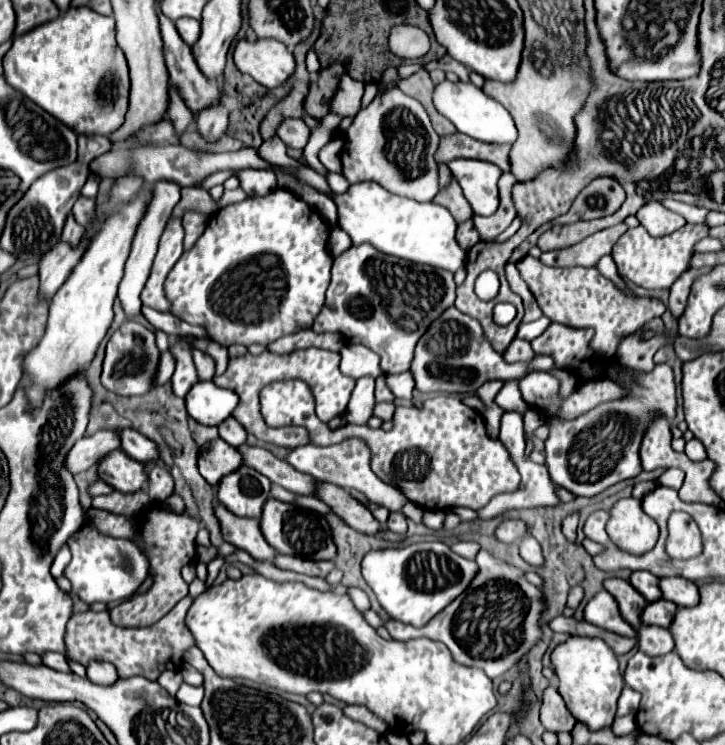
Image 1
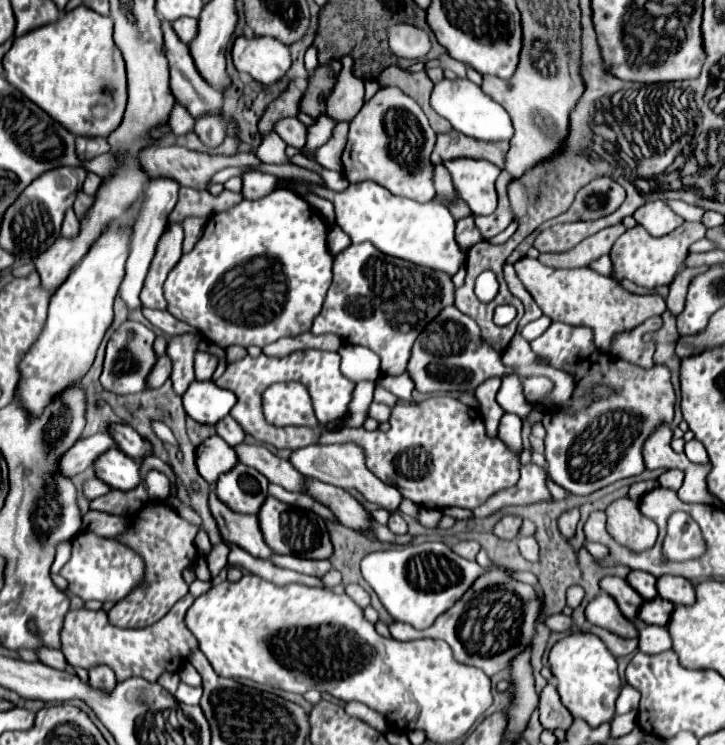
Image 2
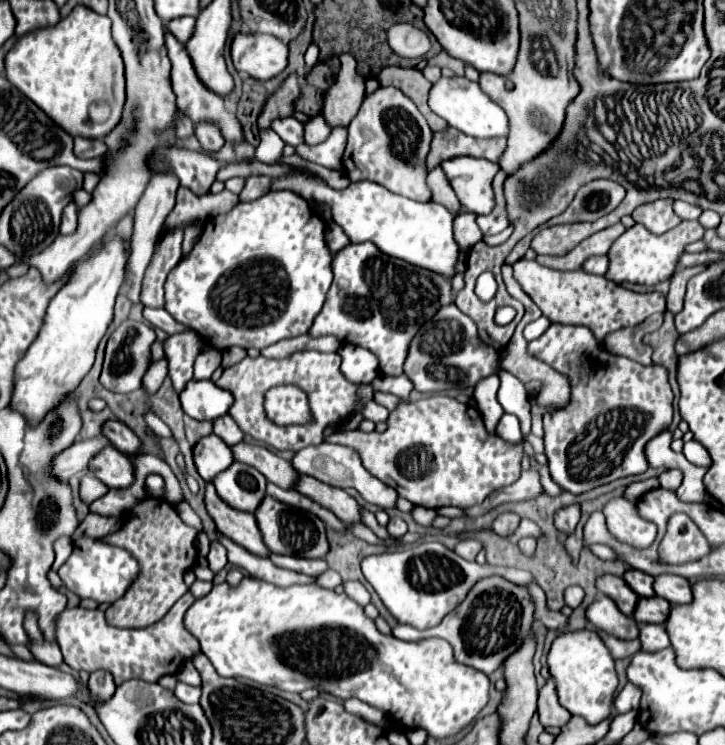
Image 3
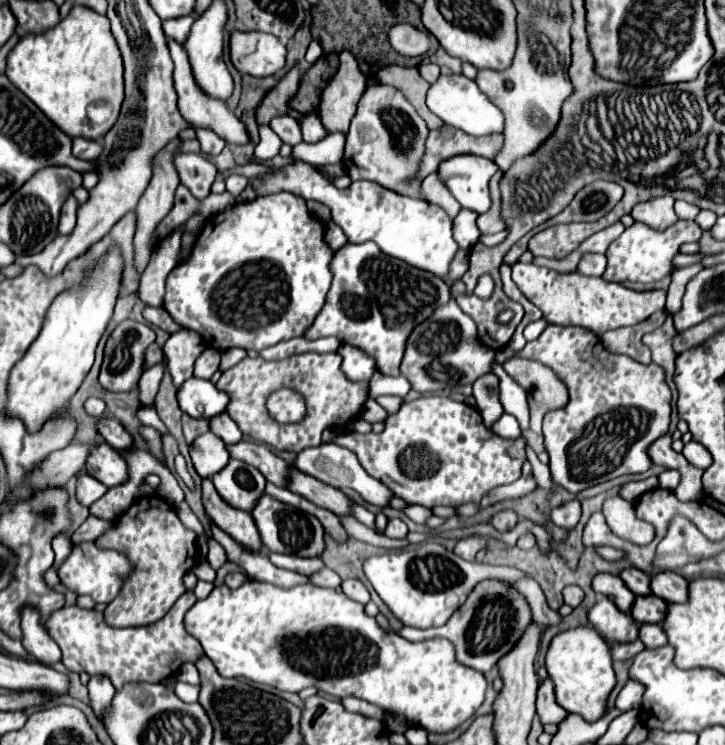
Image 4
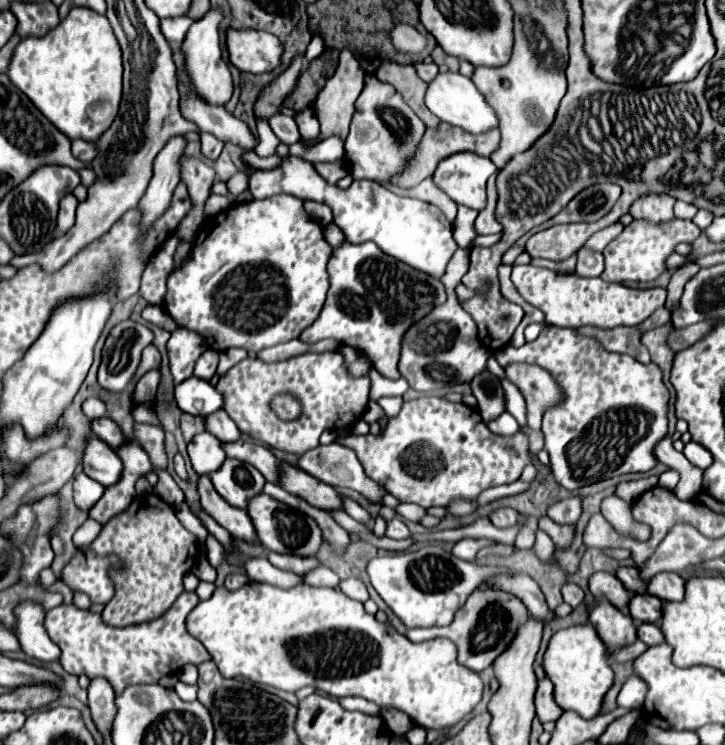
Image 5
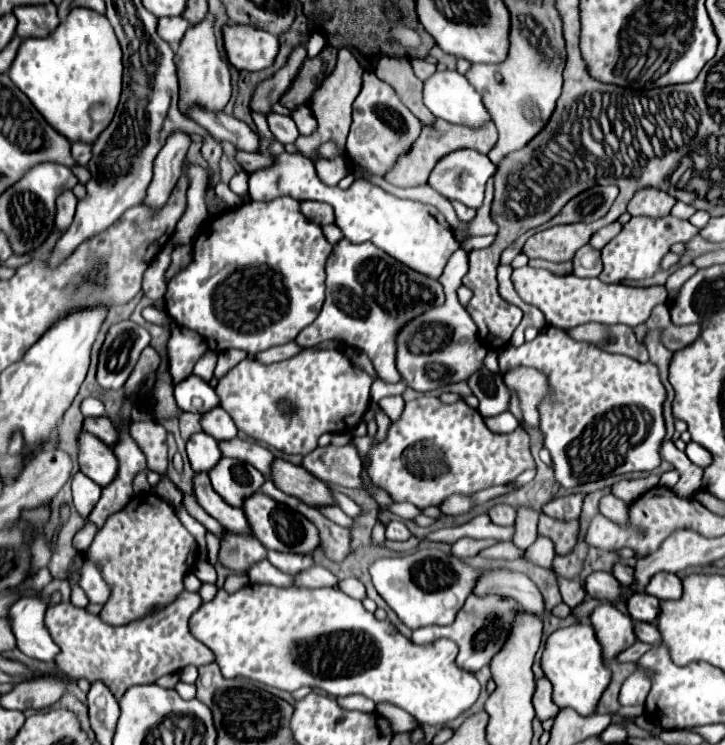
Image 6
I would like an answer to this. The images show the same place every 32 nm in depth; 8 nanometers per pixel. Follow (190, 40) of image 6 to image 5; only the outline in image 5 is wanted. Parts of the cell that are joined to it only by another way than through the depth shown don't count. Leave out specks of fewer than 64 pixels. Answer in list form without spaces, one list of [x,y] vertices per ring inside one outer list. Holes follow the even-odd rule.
[[[210,8],[200,20],[196,20],[190,26],[186,40],[182,42],[182,52],[186,54],[186,68],[188,68],[190,80],[194,84],[194,92],[198,92],[198,96],[202,96],[204,100],[210,100],[214,104],[226,104],[234,90],[230,70],[228,70],[226,62],[222,60],[222,46],[220,46],[222,18],[224,18],[224,14],[220,8]]]

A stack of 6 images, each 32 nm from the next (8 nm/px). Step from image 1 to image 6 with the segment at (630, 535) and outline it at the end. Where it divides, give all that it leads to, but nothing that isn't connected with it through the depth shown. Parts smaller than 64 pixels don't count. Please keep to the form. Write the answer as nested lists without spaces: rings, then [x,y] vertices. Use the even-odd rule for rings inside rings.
[[[608,494],[600,500],[599,510],[601,514],[610,518],[613,522],[620,526],[628,525],[629,520],[629,505],[622,500],[618,500],[616,496]]]

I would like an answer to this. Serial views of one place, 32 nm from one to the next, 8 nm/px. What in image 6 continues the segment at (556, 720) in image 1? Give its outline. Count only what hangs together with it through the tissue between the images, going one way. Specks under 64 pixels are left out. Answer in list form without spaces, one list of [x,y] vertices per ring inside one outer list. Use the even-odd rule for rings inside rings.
[[[540,678],[536,680],[536,692],[534,692],[534,708],[536,708],[536,716],[544,722],[550,720],[552,716],[558,716],[560,708],[554,704],[552,700],[552,684],[548,678]]]

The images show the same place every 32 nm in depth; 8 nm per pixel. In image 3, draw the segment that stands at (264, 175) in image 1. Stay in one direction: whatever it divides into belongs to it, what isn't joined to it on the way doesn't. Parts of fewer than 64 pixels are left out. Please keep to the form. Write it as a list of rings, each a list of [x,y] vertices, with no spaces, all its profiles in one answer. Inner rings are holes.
[[[254,174],[254,176],[248,176],[246,178],[246,184],[244,184],[244,190],[240,194],[240,200],[258,200],[260,196],[268,194],[270,188],[272,188],[272,180],[270,176],[260,176],[260,174]]]

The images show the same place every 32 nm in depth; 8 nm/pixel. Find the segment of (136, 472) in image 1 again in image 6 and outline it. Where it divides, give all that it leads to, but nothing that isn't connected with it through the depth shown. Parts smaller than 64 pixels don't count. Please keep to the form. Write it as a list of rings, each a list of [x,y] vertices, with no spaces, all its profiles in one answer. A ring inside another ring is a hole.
[[[82,432],[78,442],[80,442],[78,452],[80,470],[100,486],[108,486],[110,482],[114,482],[118,474],[118,458],[114,456],[112,448],[102,444],[102,440],[98,440],[88,432]]]

